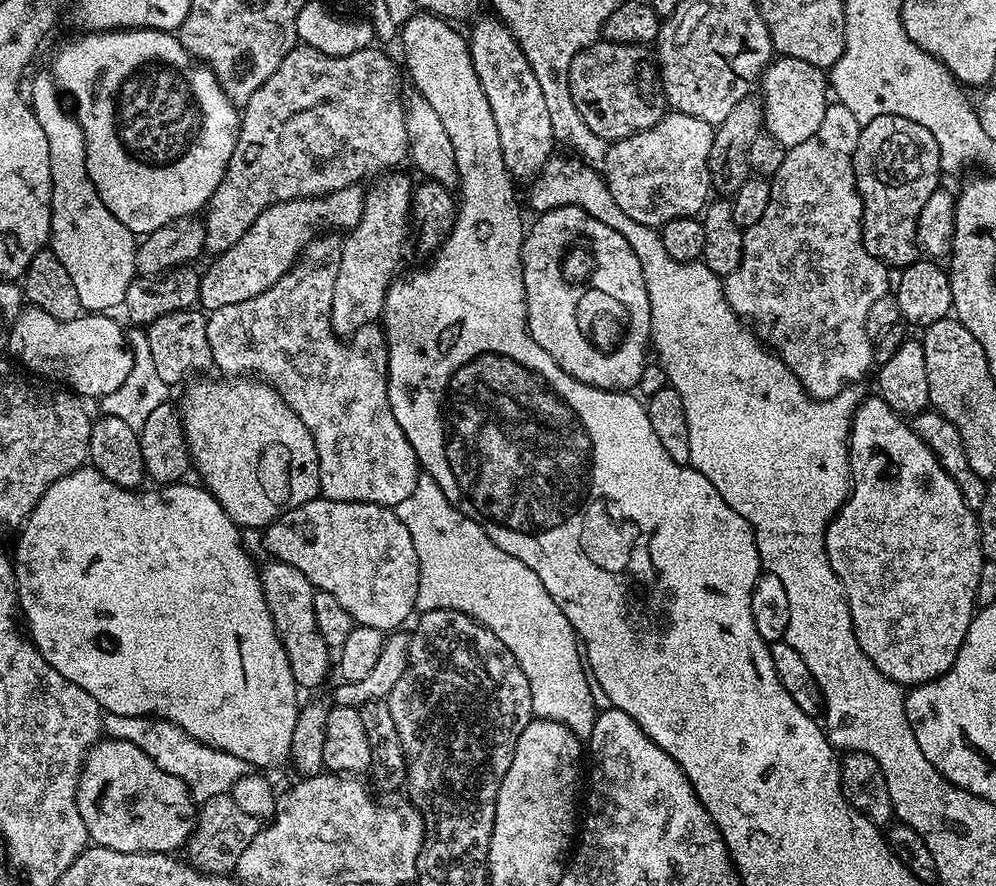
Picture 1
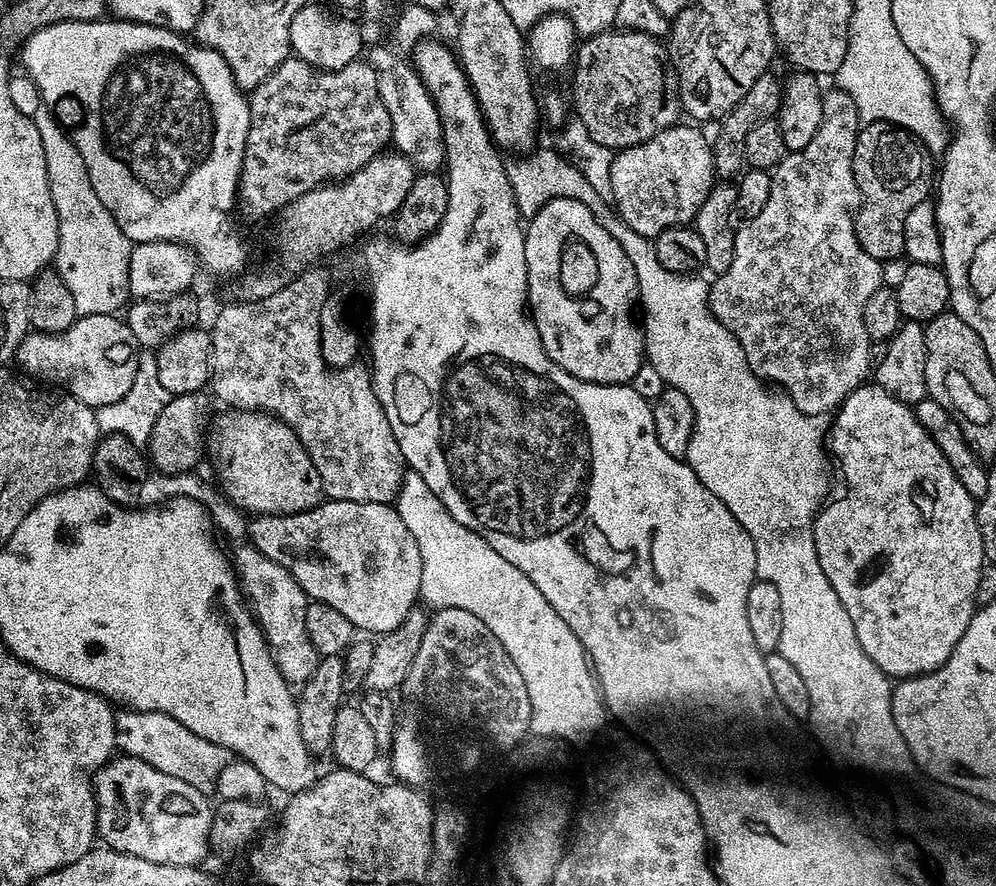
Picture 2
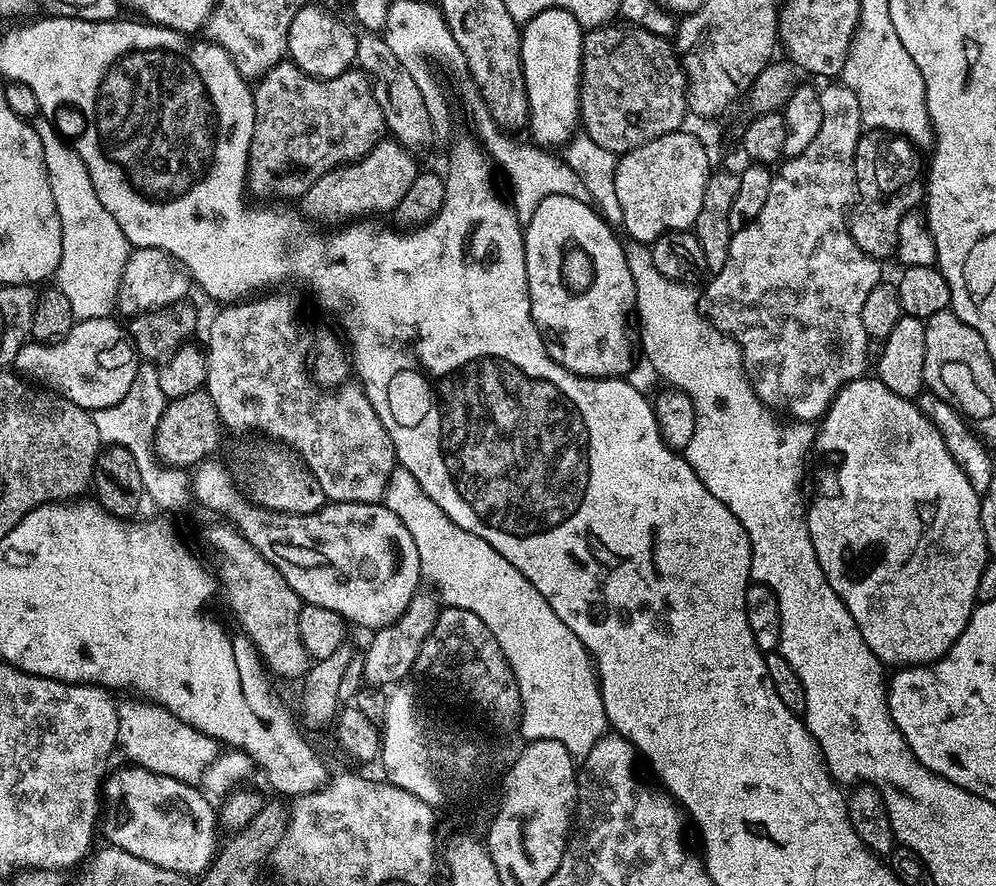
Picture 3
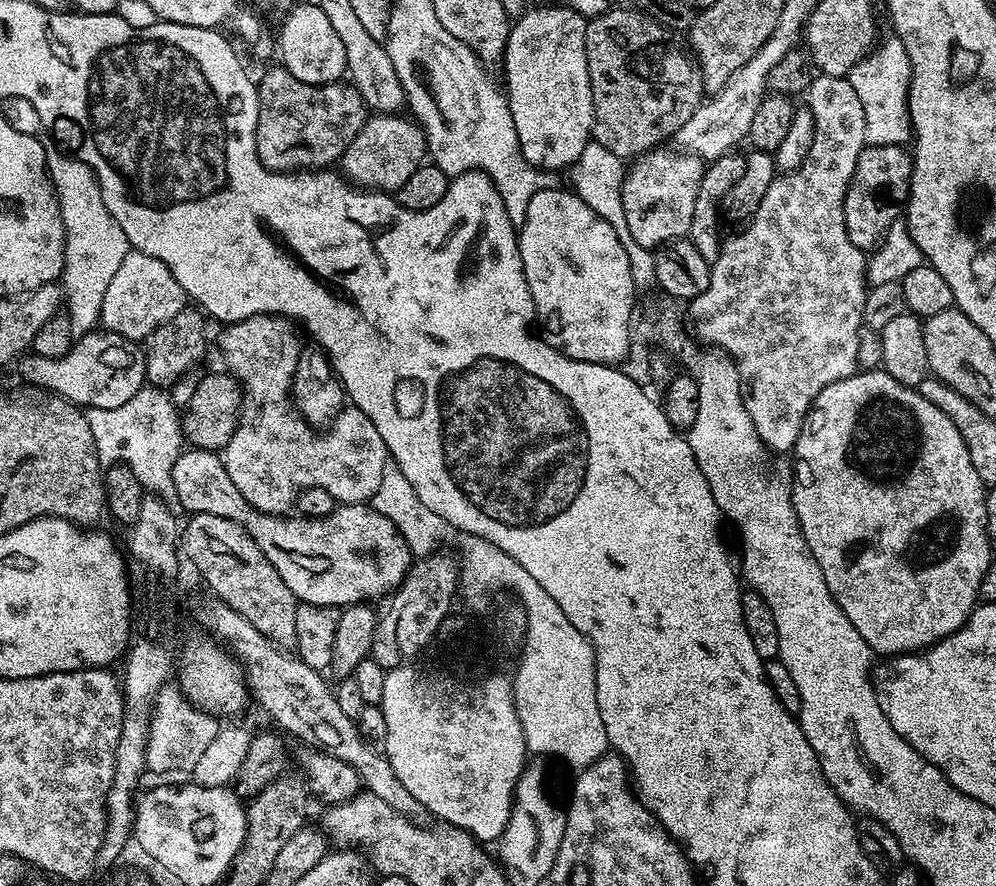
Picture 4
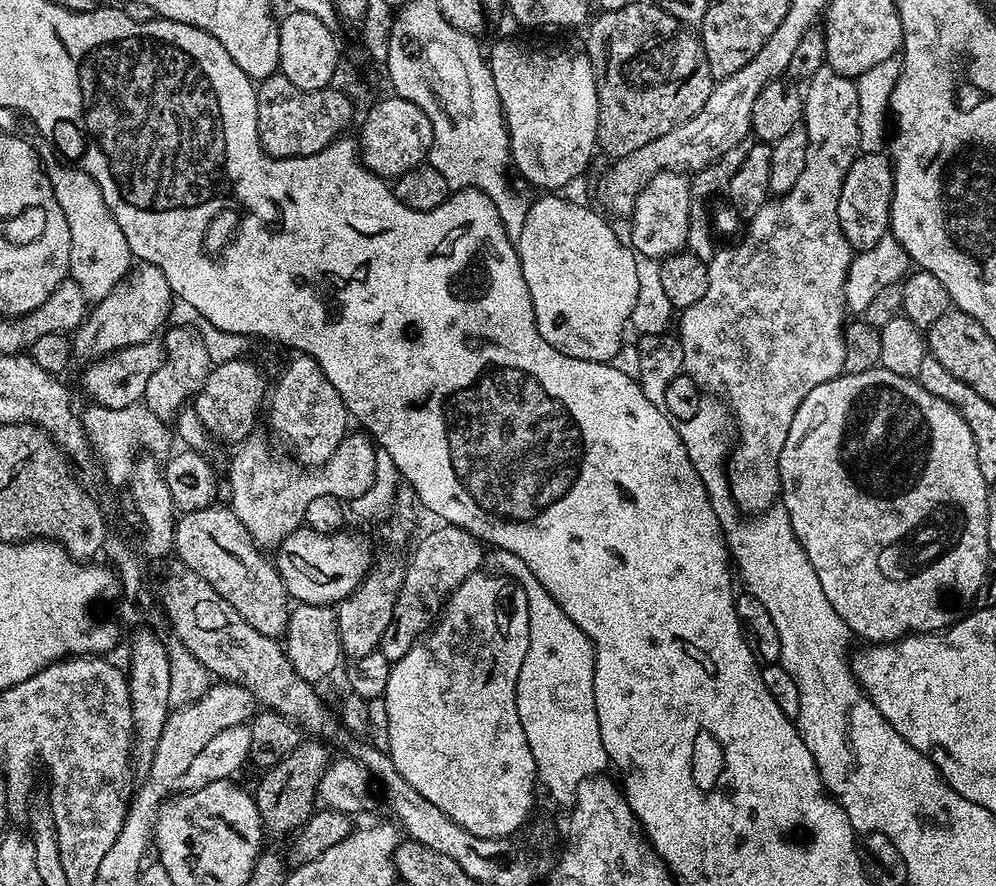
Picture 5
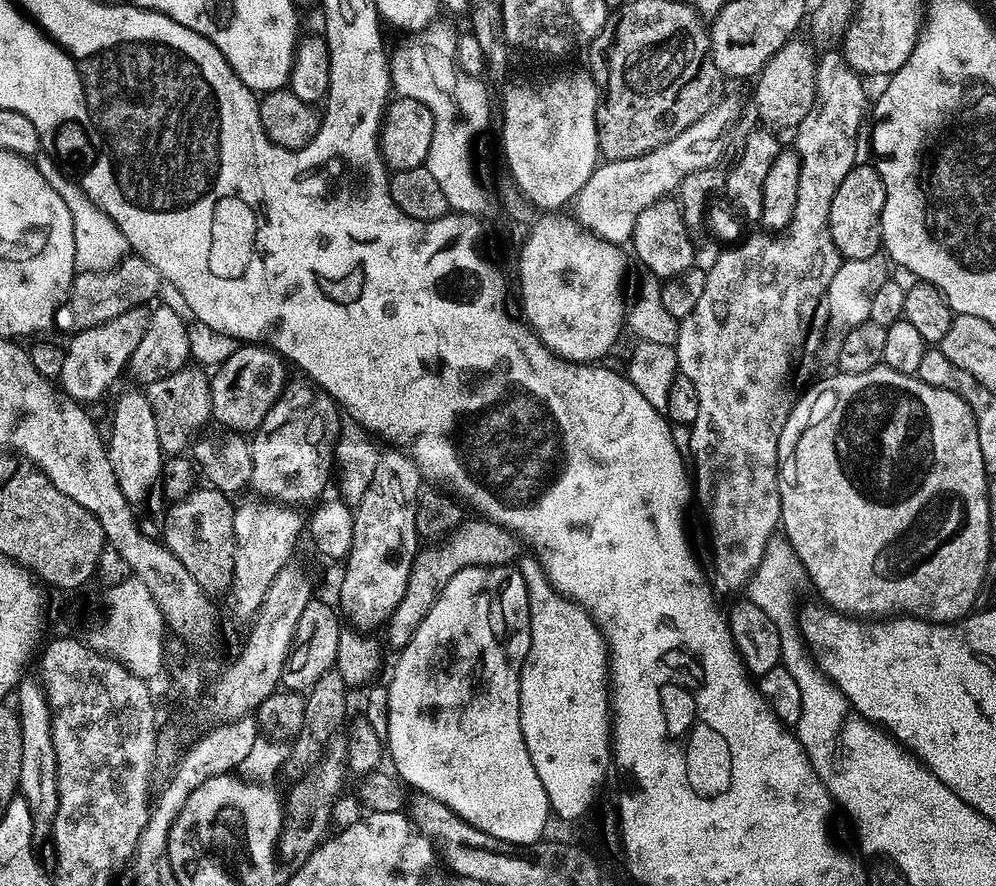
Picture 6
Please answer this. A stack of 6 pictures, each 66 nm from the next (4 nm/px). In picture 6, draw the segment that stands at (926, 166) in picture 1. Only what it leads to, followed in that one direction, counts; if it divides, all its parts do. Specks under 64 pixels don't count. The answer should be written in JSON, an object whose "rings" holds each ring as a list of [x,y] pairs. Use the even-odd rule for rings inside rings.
{"rings":[[[857,163],[856,167],[842,178],[842,186],[830,202],[830,238],[844,260],[870,258],[881,251],[882,206],[886,202],[886,190],[878,170],[871,163]]]}

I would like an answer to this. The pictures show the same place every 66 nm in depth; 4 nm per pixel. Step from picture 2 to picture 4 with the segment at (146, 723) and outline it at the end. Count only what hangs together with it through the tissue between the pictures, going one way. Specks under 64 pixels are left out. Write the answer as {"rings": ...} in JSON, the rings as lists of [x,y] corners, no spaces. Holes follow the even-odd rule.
{"rings":[[[172,692],[164,696],[164,700],[156,700],[152,707],[152,719],[149,722],[149,736],[145,748],[147,771],[180,772],[190,770],[202,758],[202,752],[220,733],[221,725],[215,724],[211,715],[195,708],[184,708]]]}

